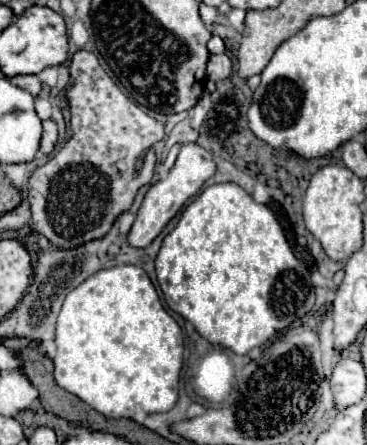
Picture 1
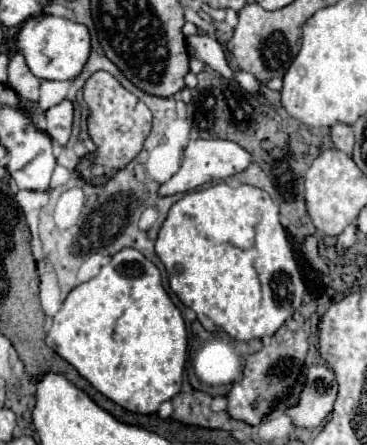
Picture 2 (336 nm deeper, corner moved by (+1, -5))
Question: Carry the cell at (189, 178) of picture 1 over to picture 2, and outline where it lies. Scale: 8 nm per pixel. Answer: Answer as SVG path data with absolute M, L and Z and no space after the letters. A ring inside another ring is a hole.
M191 140L185 148L185 154L183 154L183 164L179 168L179 172L161 186L159 194L167 196L167 194L175 194L175 192L189 192L189 190L195 190L207 182L215 182L215 180L225 180L229 176L235 176L239 172L243 172L249 164L253 162L251 154L241 148L237 142L231 142L231 140Z

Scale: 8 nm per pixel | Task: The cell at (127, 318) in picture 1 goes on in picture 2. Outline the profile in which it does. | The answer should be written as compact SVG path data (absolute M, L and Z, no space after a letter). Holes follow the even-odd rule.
M121 248L95 278L75 286L67 294L61 310L53 316L47 344L71 362L101 394L129 412L157 412L159 404L179 394L183 384L183 368L187 360L187 330L183 316L165 292L159 268L135 248Z

